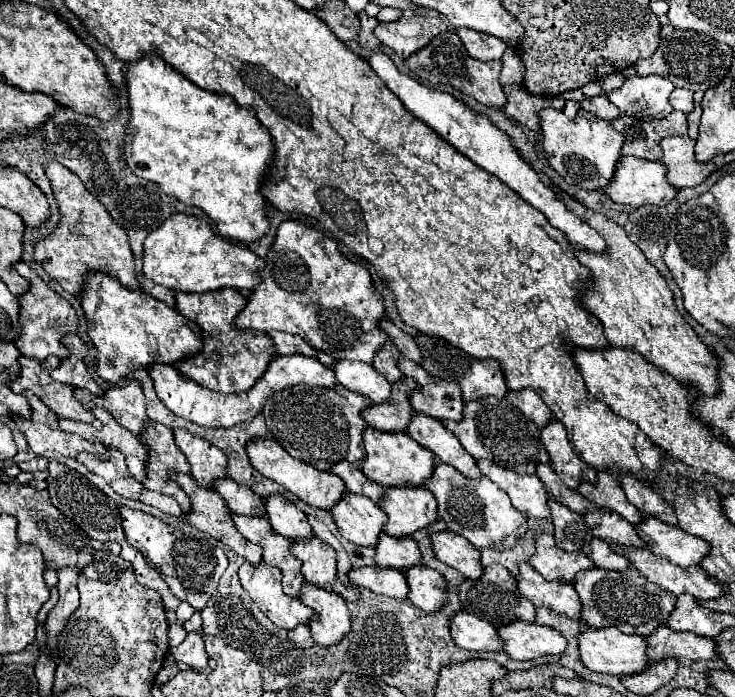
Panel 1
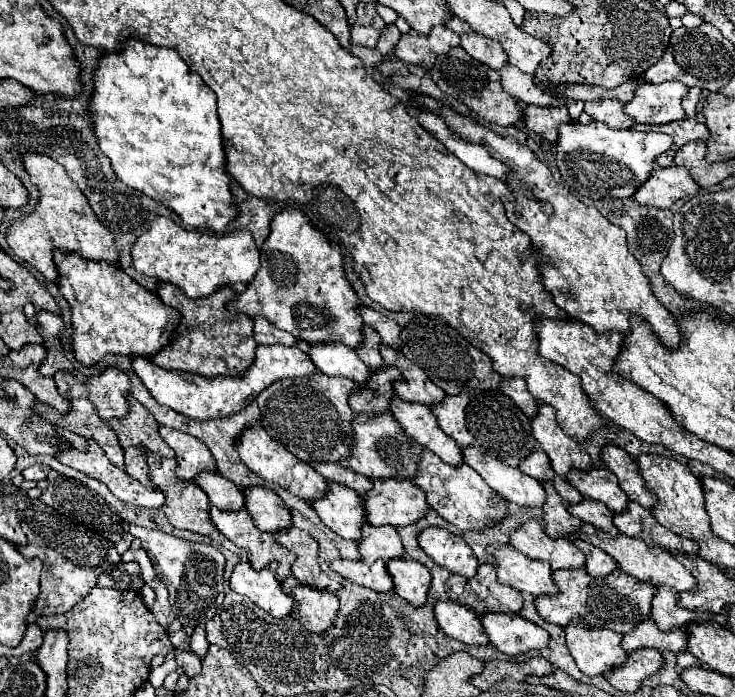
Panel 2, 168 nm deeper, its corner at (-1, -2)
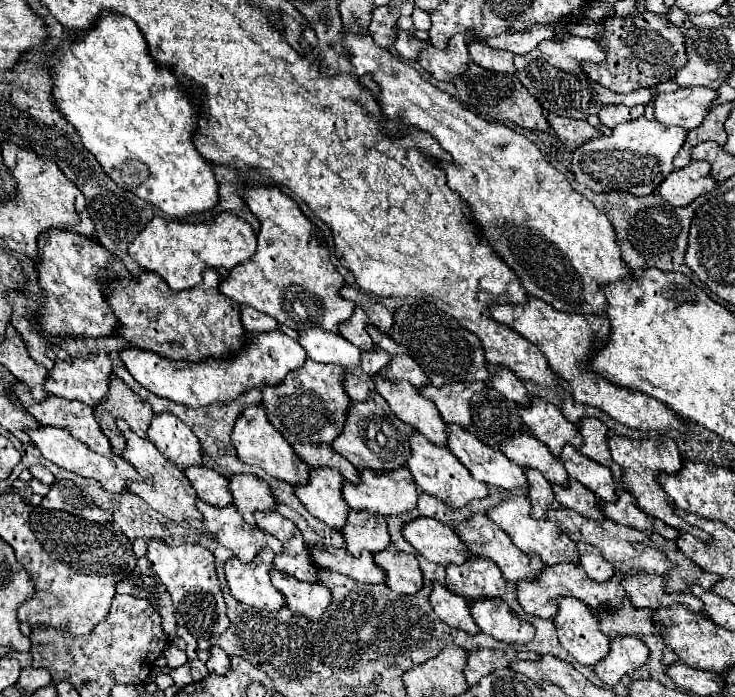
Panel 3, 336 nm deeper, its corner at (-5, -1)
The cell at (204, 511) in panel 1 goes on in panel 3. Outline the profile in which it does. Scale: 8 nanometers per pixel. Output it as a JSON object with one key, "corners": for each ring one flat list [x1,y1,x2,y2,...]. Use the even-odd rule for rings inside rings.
{"corners":[[118,420,118,428,122,430,122,434,124,434,124,438,126,438,126,448,124,448,122,458,128,460,128,462,138,470,138,474,144,478,142,482,132,482,132,484,130,484,130,492,136,494,136,496,140,496,140,498,142,498,144,502,148,502,154,510,162,512,164,516,168,516,168,518,170,518,172,522,176,522,176,524,186,526,188,520,198,518,198,516,200,516,200,512,198,512,198,508,196,508,196,498,198,498,198,494,196,494,196,490,192,488,192,484,190,484,190,480,186,478,186,474,180,472,178,468,174,468,174,464,170,464,150,440,140,438,136,432,132,432,126,422]]}

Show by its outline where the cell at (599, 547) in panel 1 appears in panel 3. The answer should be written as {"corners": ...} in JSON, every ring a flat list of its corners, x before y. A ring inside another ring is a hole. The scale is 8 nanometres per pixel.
{"corners":[[578,542,578,554,580,554,580,564,584,566,584,570,586,570,590,580,606,582,614,574,612,564,608,564,604,560,604,556,600,554,600,550,594,548,592,544]]}

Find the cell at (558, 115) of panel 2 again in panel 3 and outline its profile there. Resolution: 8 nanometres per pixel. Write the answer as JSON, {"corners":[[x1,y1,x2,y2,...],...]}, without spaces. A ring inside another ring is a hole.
{"corners":[[548,114,548,122,560,140,590,140,594,136,600,136,600,130,590,126,586,120,574,120,574,118]]}

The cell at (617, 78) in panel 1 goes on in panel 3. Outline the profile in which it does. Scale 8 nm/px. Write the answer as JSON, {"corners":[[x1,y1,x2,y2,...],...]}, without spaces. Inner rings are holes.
{"corners":[[564,36,558,40,542,40,528,54,514,54,514,66,518,70,516,76,528,88,528,92,542,104,542,108,558,116,586,120,590,114,596,114,598,108,602,108,604,104,636,106,636,104,648,104,652,100,652,94,648,88,638,88,638,92,630,92,630,94,610,92,608,88,590,80,578,64,582,60,602,62,602,58,604,58,604,52,598,48,594,40,580,38,580,36]]}

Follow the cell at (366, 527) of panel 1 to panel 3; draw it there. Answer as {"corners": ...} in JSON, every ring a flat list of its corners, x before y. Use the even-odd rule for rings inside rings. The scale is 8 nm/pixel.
{"corners":[[312,468,306,486,296,488,298,500,306,510,334,530,346,526,348,504,342,500,342,486,346,480,334,468]]}

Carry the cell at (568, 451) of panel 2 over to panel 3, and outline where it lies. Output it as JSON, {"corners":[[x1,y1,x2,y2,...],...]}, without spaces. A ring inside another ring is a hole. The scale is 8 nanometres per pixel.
{"corners":[[534,396,530,406,520,408,520,416,528,430,544,442,554,456,558,456,566,444,572,444,576,450,584,444,578,428,570,424,554,404,540,396]]}

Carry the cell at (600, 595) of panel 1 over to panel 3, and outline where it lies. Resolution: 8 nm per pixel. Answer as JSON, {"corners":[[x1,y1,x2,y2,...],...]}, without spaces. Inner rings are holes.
{"corners":[[580,564,546,566,546,572,542,572,542,576,538,576,538,580,518,584,518,602,528,614,534,614,534,616,540,616,546,620,552,620,556,616,558,604,554,602,554,598,562,598,562,596,574,596,574,598,582,600,592,612,596,612,596,608,598,610,618,610,622,600,626,598,622,580,624,580,624,574,616,572,610,580,598,584,586,576,586,572]]}

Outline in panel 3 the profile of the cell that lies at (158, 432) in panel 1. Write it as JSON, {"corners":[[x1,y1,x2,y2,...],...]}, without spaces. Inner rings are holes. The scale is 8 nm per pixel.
{"corners":[[112,376,108,396,100,404,100,408,94,410,94,416,96,416,102,432,112,442,112,448,116,452,124,452,126,438,118,430,116,420,118,418,126,420,130,430,134,430,142,438,148,438,148,428,150,428,150,420,154,418,154,412,148,402,144,402,138,394,134,394,120,378]]}

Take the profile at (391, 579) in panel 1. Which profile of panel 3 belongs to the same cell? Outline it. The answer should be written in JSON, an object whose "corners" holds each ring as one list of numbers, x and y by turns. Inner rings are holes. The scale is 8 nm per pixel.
{"corners":[[314,546,312,556,320,568,334,570,338,574,350,576,352,580,370,582,370,584,386,582,386,572,374,562,372,552,362,552,362,556,352,556,344,548]]}

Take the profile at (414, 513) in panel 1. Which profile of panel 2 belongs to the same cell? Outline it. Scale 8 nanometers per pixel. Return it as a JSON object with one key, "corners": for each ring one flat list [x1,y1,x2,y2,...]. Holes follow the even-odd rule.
{"corners":[[376,479,370,493,362,497,370,525,404,527,428,513,426,493,410,479]]}

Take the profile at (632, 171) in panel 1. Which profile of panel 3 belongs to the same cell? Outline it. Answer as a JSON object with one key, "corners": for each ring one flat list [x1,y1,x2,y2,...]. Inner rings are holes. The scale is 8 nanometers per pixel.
{"corners":[[690,162,680,170,672,170,666,180,654,190,656,196,664,198,672,206,686,206,694,198,712,192,718,184,710,176,710,164]]}

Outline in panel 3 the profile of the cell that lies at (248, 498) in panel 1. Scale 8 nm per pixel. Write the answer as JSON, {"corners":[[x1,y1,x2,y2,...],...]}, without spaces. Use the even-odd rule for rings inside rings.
{"corners":[[188,468,184,472,188,476,188,480,192,482,194,490,198,492,198,496,202,500,206,500,212,506,228,506,232,502,232,492,228,488,228,480,210,470,210,468]]}

